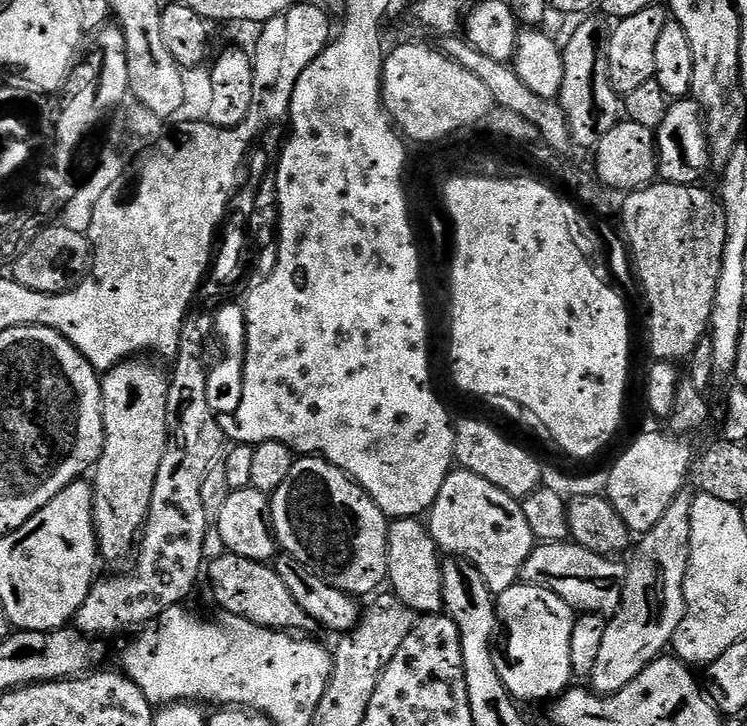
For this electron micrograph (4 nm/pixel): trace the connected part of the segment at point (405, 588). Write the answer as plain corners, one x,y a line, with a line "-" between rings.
402,516
388,525
388,579
391,595
416,614
444,612
444,565
432,532
423,519

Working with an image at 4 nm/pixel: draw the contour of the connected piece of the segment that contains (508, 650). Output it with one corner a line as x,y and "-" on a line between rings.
518,582
495,597
498,631
492,649
498,678
518,702
551,702
573,683
570,634
574,634
577,613
550,590
537,584

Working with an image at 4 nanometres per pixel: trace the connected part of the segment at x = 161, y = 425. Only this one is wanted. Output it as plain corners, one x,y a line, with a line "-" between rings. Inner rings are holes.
129,358
103,373
100,382
102,410
104,411
104,449
94,469
94,522
96,543
101,557
124,560
133,555
154,494
154,478
158,466
168,449
168,381
160,368
155,368
148,358

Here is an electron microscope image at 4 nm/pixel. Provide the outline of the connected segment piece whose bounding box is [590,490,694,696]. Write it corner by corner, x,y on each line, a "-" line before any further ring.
685,490
670,502
670,510
658,518
650,531
639,537
636,557
628,564
628,577
622,602
616,615
608,620
606,638
594,665
590,684
599,695
613,696
622,690
646,666
650,666
671,645
674,634
684,617
684,583
690,558
690,516
693,493

